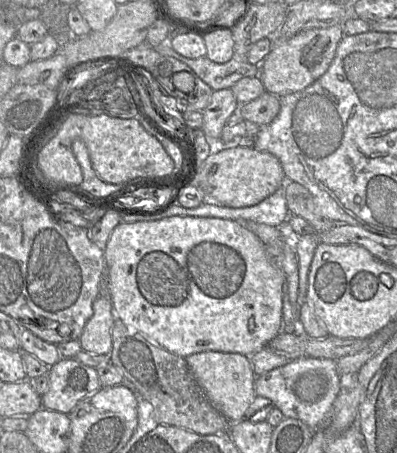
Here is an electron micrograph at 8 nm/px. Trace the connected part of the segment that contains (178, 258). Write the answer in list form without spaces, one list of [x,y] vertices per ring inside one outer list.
[[[170,216],[155,221],[121,222],[112,231],[105,245],[105,268],[108,298],[117,319],[134,327],[154,344],[183,358],[205,351],[238,353],[251,357],[282,331],[284,273],[269,256],[265,245],[250,230],[238,222],[221,218]]]

